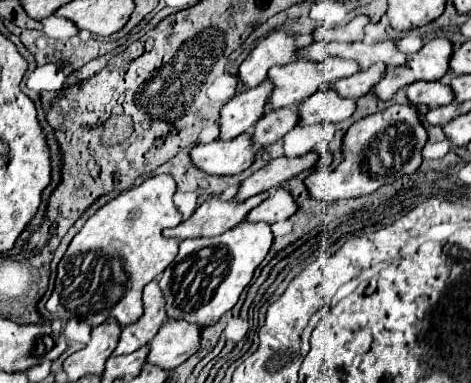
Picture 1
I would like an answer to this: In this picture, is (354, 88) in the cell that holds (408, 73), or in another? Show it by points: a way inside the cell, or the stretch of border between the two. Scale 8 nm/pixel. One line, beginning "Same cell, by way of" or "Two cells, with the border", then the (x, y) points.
Two cells, with the border (371, 93), (372, 87), (375, 87), (380, 82), (380, 79), (383, 77), (383, 74), (387, 69), (387, 66)

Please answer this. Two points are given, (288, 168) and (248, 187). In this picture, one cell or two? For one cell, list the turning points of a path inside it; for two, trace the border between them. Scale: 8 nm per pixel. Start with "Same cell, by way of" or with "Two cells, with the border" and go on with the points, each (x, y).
Same cell, by way of (269, 176)

